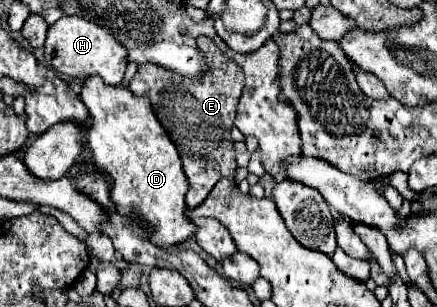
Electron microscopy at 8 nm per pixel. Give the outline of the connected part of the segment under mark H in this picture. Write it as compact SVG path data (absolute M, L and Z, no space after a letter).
M61 17L47 31L45 59L59 73L69 77L87 77L97 73L105 85L121 85L127 69L127 49L111 35L109 29L83 17Z

